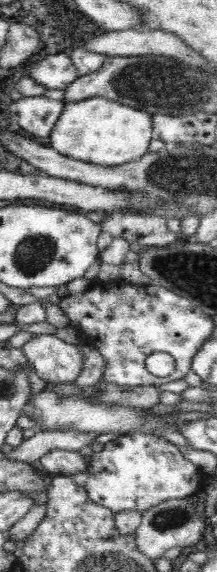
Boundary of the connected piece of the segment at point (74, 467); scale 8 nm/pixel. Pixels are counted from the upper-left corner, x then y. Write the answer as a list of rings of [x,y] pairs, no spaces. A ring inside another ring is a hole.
[[[53,449],[40,457],[38,464],[49,477],[66,474],[71,476],[80,472],[89,472],[89,462],[79,452]]]

